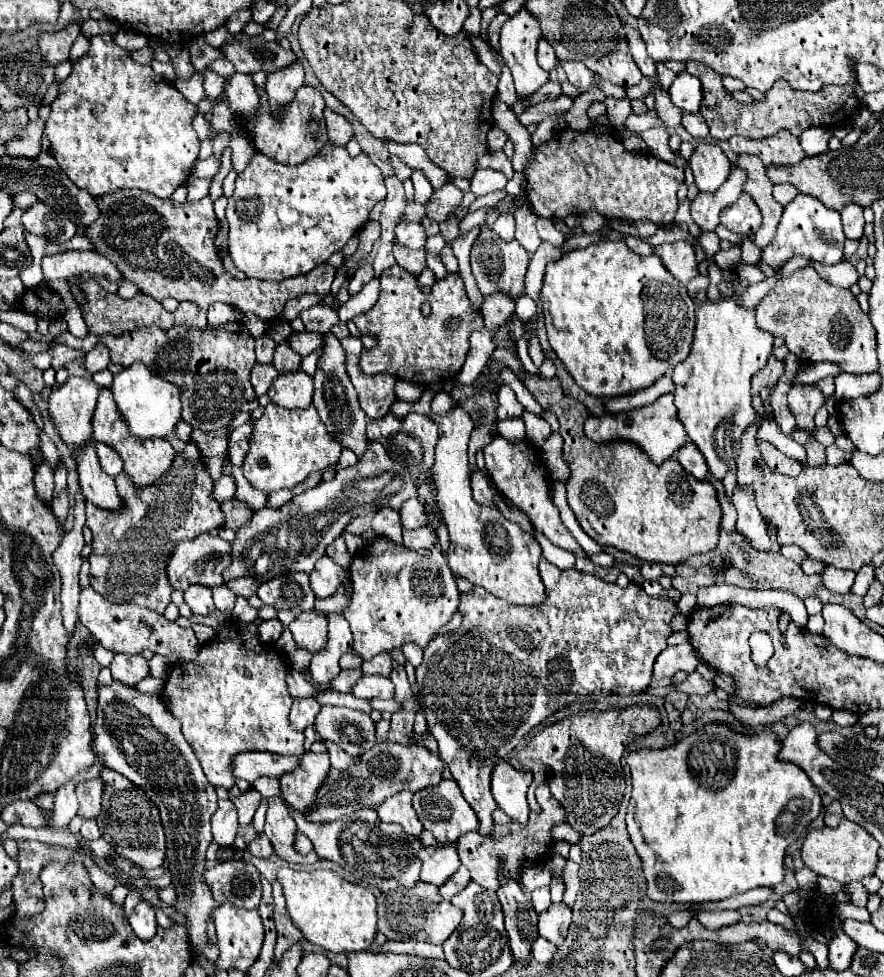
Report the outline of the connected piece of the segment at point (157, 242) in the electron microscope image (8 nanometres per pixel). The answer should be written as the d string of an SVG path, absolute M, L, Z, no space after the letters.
M119 189L95 197L95 203L99 207L99 217L85 229L87 239L93 243L93 251L111 259L123 279L157 301L173 297L177 301L193 301L201 309L207 309L213 301L221 301L241 311L253 311L263 321L271 321L281 317L287 299L303 293L329 293L335 277L333 267L319 265L307 275L297 275L279 283L233 279L223 269L213 247L217 217L209 197L175 205L171 199L159 199L141 189Z

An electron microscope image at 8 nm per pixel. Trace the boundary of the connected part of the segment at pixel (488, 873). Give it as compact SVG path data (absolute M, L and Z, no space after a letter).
M537 787L537 803L541 811L529 811L527 825L511 821L509 825L495 825L489 835L471 831L457 839L455 847L459 851L459 859L471 871L471 879L475 883L479 883L485 889L497 891L503 885L503 881L521 883L521 875L525 869L547 863L549 849L553 843L551 829L565 821L565 811L561 803L551 795L549 787Z

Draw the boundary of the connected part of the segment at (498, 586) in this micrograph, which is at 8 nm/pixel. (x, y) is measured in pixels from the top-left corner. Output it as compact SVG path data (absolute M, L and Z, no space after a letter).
M457 405L447 415L433 415L433 413L427 413L427 415L431 415L431 419L435 419L439 423L439 443L437 443L437 449L435 449L433 477L435 477L435 485L437 485L437 491L439 491L439 495L437 495L439 507L443 511L443 519L447 523L449 537L451 537L451 545L449 545L449 553L447 553L447 561L449 561L451 571L455 575L461 575L461 577L469 579L473 585L485 587L495 597L505 599L513 605L539 605L539 603L543 603L545 587L541 583L539 569L537 569L539 557L541 557L539 543L533 539L533 535L523 531L519 525L503 519L503 515L495 507L479 505L471 497L467 443L469 443L471 431L473 431L473 419L469 417L469 413L461 405Z

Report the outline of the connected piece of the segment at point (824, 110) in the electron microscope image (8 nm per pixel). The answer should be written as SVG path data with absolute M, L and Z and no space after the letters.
M687 61L687 71L695 77L699 77L703 85L703 103L701 103L701 115L705 117L709 125L709 133L715 141L727 141L733 135L743 135L749 139L763 139L775 135L779 129L789 129L793 135L799 135L803 129L809 127L835 127L851 121L851 117L857 111L857 97L851 87L823 87L817 93L811 91L793 91L789 83L777 81L767 93L761 103L749 103L741 105L737 103L727 91L723 91L721 75L711 71L703 63L691 63Z

